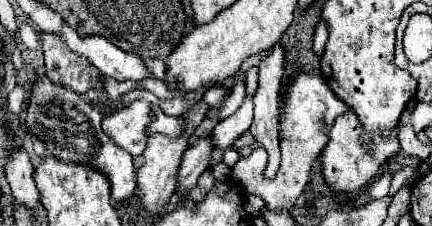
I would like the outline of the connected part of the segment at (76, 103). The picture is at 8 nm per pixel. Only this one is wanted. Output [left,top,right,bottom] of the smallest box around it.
[26,67,136,203]

